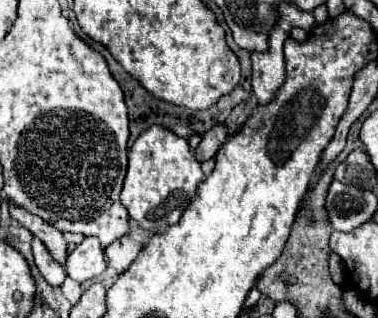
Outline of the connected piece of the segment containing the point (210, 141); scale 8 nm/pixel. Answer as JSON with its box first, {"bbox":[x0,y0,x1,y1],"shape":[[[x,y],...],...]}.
{"bbox":[195,124,227,162],"shape":[[[223,124],[211,128],[209,132],[203,134],[199,146],[195,148],[195,158],[199,162],[205,162],[205,160],[213,158],[225,140],[227,140],[227,132],[225,132],[225,126]]]}

